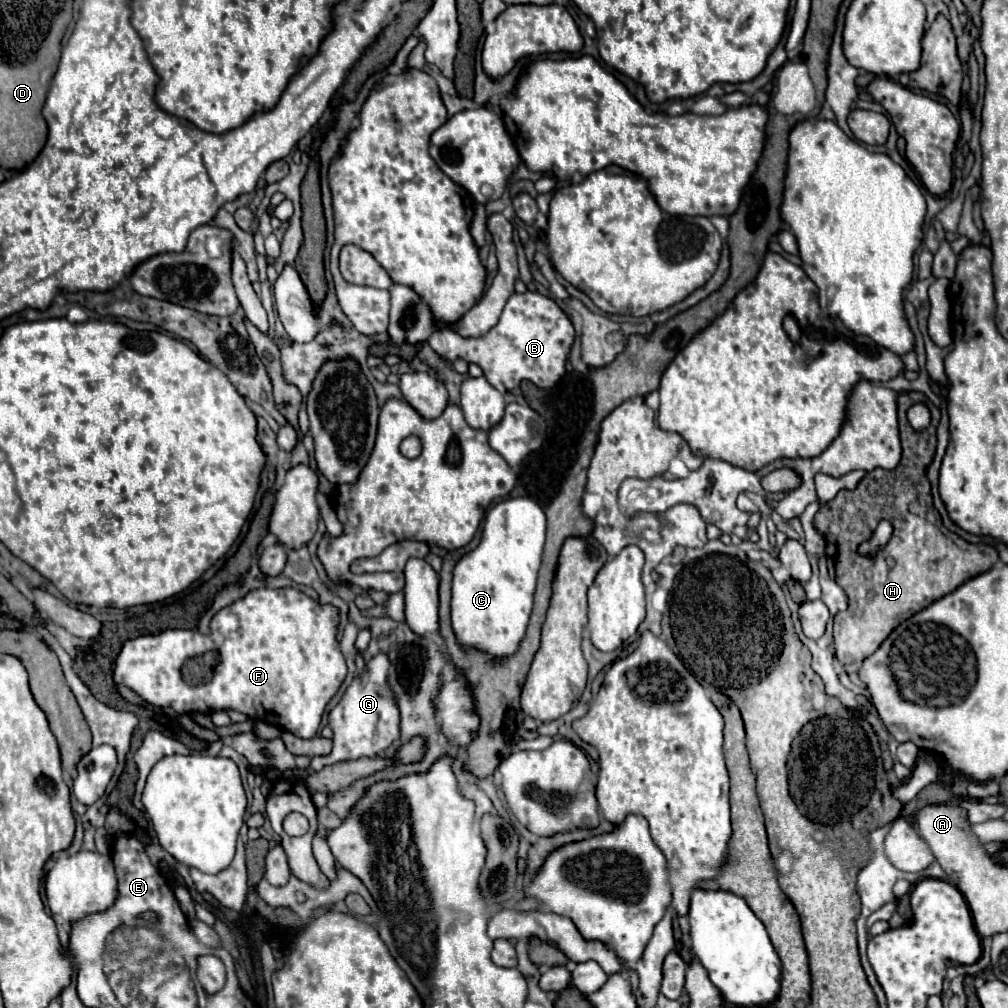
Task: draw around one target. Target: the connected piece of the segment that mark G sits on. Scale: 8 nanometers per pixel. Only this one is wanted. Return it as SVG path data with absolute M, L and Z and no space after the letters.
M378 654L370 664L366 664L364 672L354 678L344 698L328 714L328 726L334 732L334 748L328 756L314 756L312 770L320 770L328 764L336 764L342 760L376 756L398 738L398 708L392 702L392 694L386 684L386 674L388 658L384 654Z

